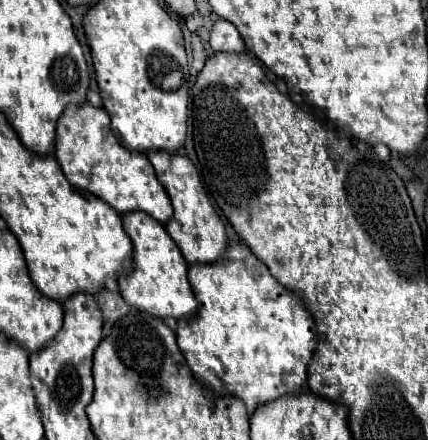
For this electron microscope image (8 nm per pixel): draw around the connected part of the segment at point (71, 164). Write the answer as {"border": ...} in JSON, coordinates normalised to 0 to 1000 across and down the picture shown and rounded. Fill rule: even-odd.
{"border":[[[199,232],[189,241],[161,241],[147,255],[133,277],[129,359],[166,423],[245,455],[278,486],[325,477],[362,495],[371,509],[390,509],[404,495],[400,455],[386,427],[367,414],[343,355],[311,355],[278,327],[255,291],[255,264],[241,245],[217,245]]]}

